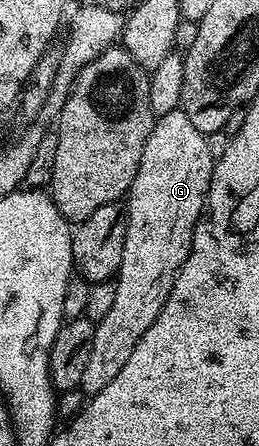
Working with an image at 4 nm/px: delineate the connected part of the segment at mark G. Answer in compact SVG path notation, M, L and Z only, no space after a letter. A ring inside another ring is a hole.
M179 110L155 119L154 129L150 131L148 142L140 154L140 166L136 170L136 178L124 204L126 241L118 274L113 281L116 286L116 299L112 301L112 310L108 310L108 314L104 314L104 318L94 325L92 354L84 366L84 378L80 385L81 391L86 391L87 397L95 396L97 392L104 390L104 386L108 386L108 382L112 382L112 378L120 374L124 362L128 362L132 350L136 350L136 342L140 342L144 330L148 330L148 326L156 322L172 290L172 282L176 278L178 268L190 253L194 227L198 225L198 218L206 206L206 191L210 189L214 161L211 154L208 154L206 136L196 130L192 122L188 122L188 114Z

